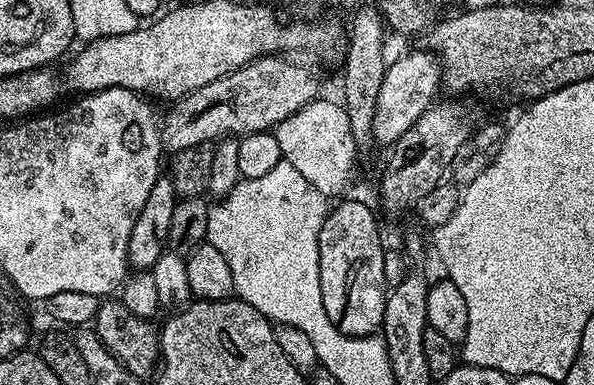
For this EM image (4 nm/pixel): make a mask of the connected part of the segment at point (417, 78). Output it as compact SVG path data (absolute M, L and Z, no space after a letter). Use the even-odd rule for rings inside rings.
M429 49L414 50L403 58L389 63L384 72L384 80L380 84L380 96L376 96L376 116L372 120L373 141L393 144L398 141L412 124L434 105L438 95L438 86L443 85L444 71L441 61ZM434 57L434 58L433 58Z

